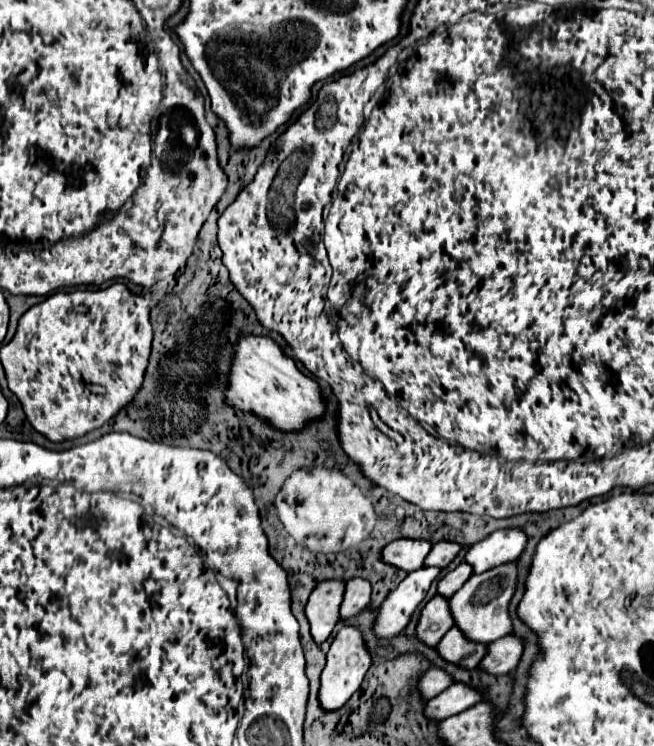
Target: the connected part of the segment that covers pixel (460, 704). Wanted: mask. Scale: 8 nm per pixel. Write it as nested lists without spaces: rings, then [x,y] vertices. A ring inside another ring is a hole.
[[[456,683],[428,701],[428,705],[424,707],[424,717],[428,717],[428,721],[444,721],[446,717],[458,715],[468,707],[474,707],[480,699],[482,697],[478,691],[464,683]]]

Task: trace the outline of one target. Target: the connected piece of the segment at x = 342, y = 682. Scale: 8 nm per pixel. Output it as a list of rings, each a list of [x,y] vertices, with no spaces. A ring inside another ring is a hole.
[[[344,625],[340,633],[336,635],[334,643],[330,645],[328,659],[324,665],[324,671],[320,675],[320,691],[318,691],[318,701],[324,711],[336,711],[346,705],[346,701],[360,689],[360,683],[370,667],[370,653],[362,641],[362,635],[356,627]]]

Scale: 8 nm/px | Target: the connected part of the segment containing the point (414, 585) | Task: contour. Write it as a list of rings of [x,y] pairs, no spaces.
[[[436,567],[416,569],[416,573],[408,573],[408,577],[394,591],[388,593],[388,597],[376,609],[376,621],[374,621],[376,639],[388,641],[406,629],[412,613],[422,603],[430,583],[438,573],[440,569]]]

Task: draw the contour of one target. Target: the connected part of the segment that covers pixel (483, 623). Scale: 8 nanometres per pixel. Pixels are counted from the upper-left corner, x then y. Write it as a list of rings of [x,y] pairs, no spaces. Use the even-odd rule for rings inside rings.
[[[514,561],[508,565],[500,565],[500,569],[492,569],[488,573],[470,577],[448,601],[454,625],[464,633],[464,637],[468,641],[474,643],[482,643],[482,645],[490,645],[498,639],[502,639],[504,635],[510,633],[512,623],[510,623],[510,615],[508,615],[508,603],[514,595],[514,587],[516,587],[516,565]]]

